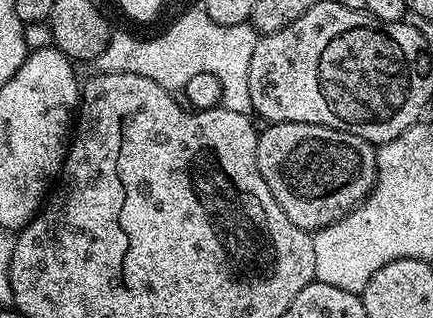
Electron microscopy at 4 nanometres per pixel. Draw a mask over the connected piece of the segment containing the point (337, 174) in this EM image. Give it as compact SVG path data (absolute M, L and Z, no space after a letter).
M275 122L258 135L256 164L264 184L284 208L284 216L301 230L317 232L340 220L368 197L378 175L378 159L371 143L360 136L320 124Z

